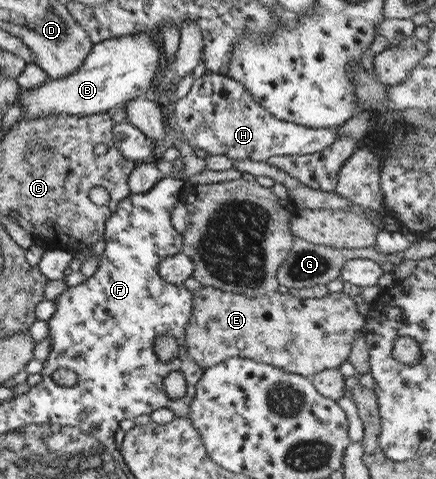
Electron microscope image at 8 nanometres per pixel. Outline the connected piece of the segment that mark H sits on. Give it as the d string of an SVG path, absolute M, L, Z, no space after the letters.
M208 73L194 79L186 96L173 101L172 112L164 111L164 114L175 135L175 145L176 140L187 140L194 148L205 150L207 155L220 155L234 160L256 161L274 156L315 154L335 141L339 128L305 127L280 120L258 105L240 82L226 75Z

